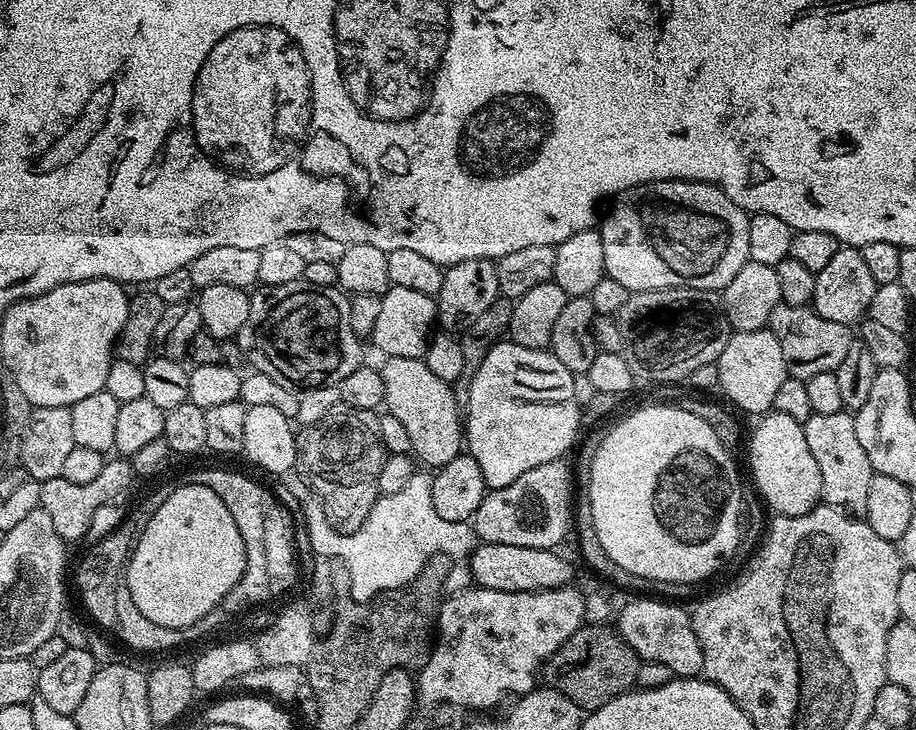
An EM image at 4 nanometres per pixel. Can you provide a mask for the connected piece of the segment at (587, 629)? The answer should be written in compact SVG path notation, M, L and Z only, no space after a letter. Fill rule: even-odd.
M586 622L550 654L542 669L542 680L547 687L566 694L570 702L590 713L629 691L636 683L641 663L636 651L620 637L615 627Z

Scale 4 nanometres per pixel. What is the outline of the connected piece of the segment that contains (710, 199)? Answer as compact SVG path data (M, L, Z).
M655 180L639 184L615 197L608 217L603 217L598 231L602 238L604 271L626 286L629 293L653 292L663 288L693 288L715 293L724 289L749 261L750 216L739 208L721 188L697 180Z

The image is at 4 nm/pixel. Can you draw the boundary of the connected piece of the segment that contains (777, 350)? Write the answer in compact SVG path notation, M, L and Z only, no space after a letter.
M768 328L733 332L715 366L718 370L718 388L728 395L727 403L737 404L742 411L755 414L767 413L772 408L776 391L788 377L786 358L782 358L782 346Z

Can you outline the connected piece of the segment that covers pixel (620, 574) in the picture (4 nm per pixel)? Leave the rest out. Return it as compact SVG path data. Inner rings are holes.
M592 430L588 434L589 436L584 440L584 445L582 445L583 440L579 445L579 448L581 447L580 453L577 454L576 460L574 459L574 480L576 483L574 488L574 529L583 563L585 565L589 564L602 579L609 580L610 583L617 584L618 587L632 592L628 594L639 594L644 598L655 598L669 602L691 601L693 599L693 589L689 585L679 584L678 582L658 582L657 580L630 574L630 570L622 570L622 566L618 566L618 562L614 562L614 558L610 558L610 554L606 554L606 550L602 550L602 542L598 542L598 534L594 530L594 514L590 511L590 490L588 487L590 486L590 466L594 462L594 454L598 450L598 446L602 446L604 432Z

